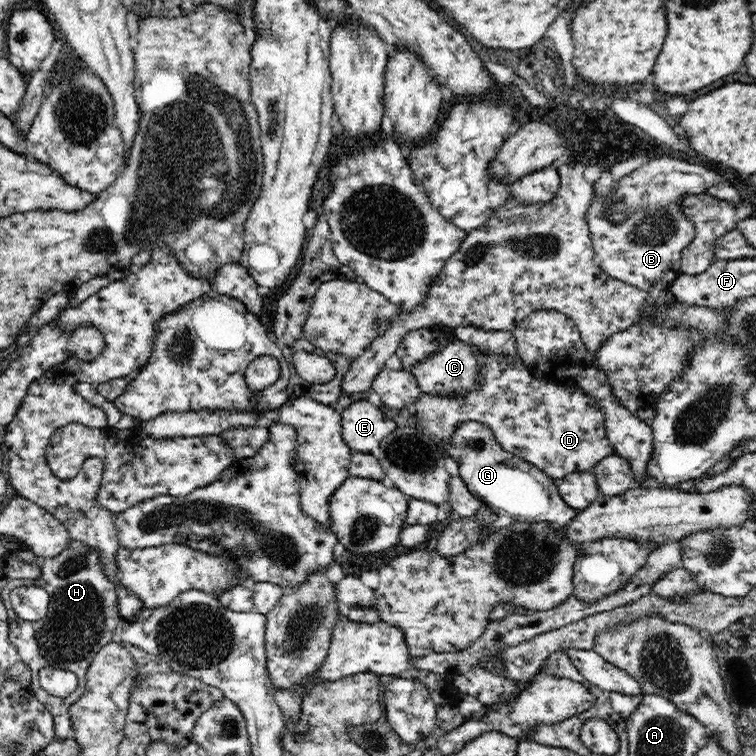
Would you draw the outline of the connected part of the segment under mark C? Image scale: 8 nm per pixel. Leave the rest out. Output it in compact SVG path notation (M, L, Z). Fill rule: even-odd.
M454 340L434 356L409 369L421 388L421 394L470 392L478 385L478 361L468 343Z

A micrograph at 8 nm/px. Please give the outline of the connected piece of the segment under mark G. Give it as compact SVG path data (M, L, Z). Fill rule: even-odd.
M476 421L457 424L449 443L444 446L446 456L458 463L459 475L467 489L493 512L504 510L514 520L522 523L534 521L550 522L555 526L567 525L578 516L580 510L570 508L553 478L529 462L522 461L515 454L506 452L497 443L495 434L486 425Z

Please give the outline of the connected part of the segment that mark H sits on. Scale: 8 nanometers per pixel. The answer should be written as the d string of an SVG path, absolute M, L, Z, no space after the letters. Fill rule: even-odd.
M74 540L72 546L66 546L56 557L36 557L32 551L21 544L12 554L18 555L20 561L32 563L40 567L42 575L37 580L12 580L2 590L2 601L10 607L10 594L14 588L34 587L45 591L50 596L47 615L38 621L22 621L12 612L7 618L10 624L9 641L17 648L22 662L25 662L32 673L31 684L28 687L38 701L49 709L54 719L55 739L73 738L73 728L69 708L83 696L86 690L86 673L90 663L102 647L116 640L115 632L123 620L118 608L118 586L106 577L101 550L89 548ZM41 668L69 670L78 677L78 688L64 699L53 698L40 687L38 671Z

